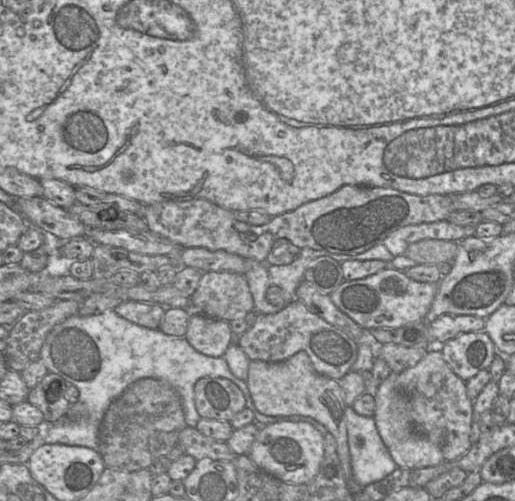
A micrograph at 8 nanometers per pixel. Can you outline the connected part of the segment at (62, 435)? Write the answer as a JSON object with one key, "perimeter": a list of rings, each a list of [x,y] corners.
{"perimeter":[[[108,309],[101,314],[91,316],[75,314],[57,324],[46,336],[40,351],[40,360],[44,363],[49,372],[60,375],[79,391],[77,402],[70,405],[67,414],[63,418],[52,424],[44,425],[44,441],[47,444],[77,445],[98,450],[102,421],[108,407],[128,386],[142,378],[164,380],[176,389],[182,401],[185,422],[187,426],[190,427],[195,428],[201,418],[194,402],[195,383],[204,377],[224,377],[235,383],[243,392],[246,399],[246,408],[253,412],[256,422],[262,425],[268,425],[276,422],[302,421],[313,425],[323,436],[329,432],[323,424],[309,416],[266,416],[260,413],[253,403],[246,382],[237,378],[230,371],[223,356],[211,357],[200,353],[189,344],[185,336],[167,335],[159,328],[150,329],[138,325],[119,316],[114,309]]]}

